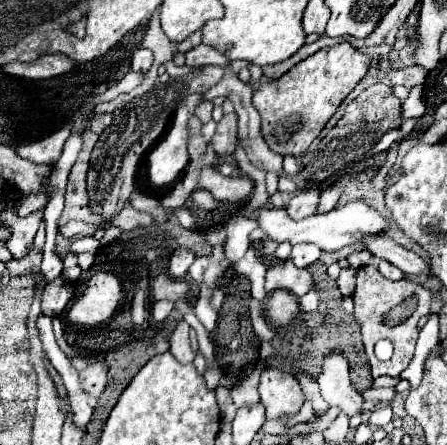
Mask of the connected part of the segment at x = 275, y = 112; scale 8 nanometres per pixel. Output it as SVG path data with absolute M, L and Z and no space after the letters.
M339 42L299 62L279 80L263 82L259 92L253 94L253 106L261 114L261 134L269 148L281 156L303 154L337 112L345 96L367 74L369 62L369 56L353 48L349 42Z

